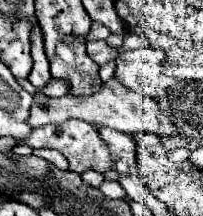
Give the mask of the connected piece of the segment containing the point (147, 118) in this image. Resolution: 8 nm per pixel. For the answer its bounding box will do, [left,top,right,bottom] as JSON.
[28,77,174,135]

